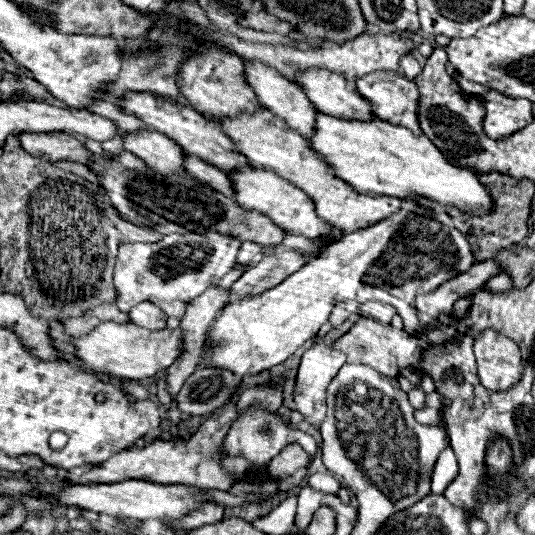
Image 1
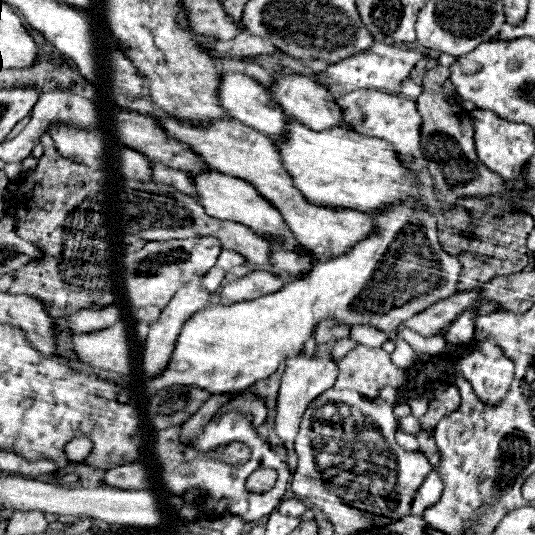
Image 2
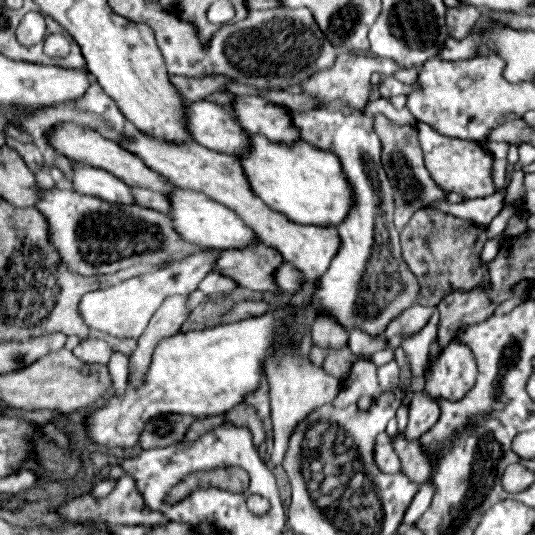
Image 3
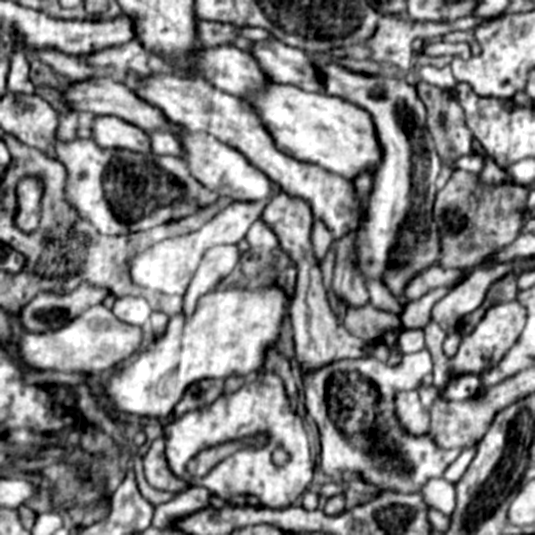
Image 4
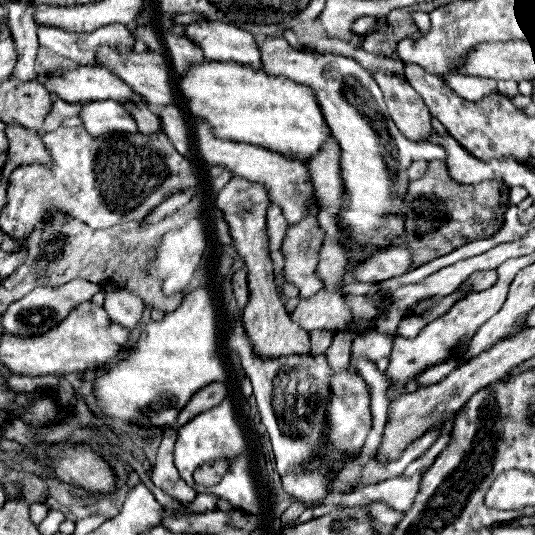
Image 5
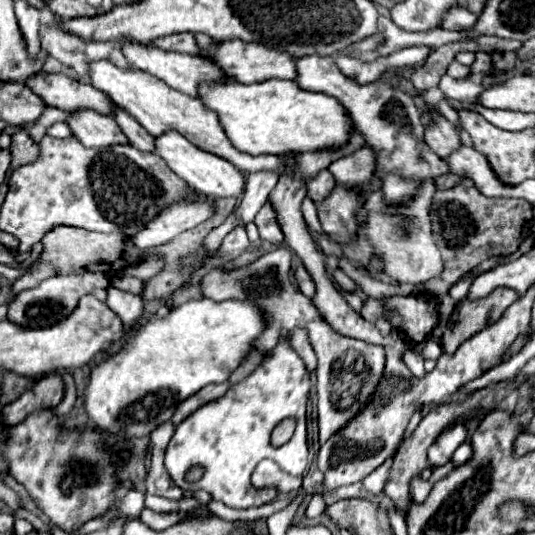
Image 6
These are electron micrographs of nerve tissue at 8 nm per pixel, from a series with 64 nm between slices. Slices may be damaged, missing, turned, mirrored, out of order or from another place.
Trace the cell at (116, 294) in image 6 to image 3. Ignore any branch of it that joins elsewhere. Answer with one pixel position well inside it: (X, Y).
(95, 351)

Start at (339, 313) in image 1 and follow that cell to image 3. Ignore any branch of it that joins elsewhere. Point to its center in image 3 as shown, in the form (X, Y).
(327, 333)

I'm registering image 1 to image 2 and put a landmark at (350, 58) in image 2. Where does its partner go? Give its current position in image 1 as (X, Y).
(354, 45)

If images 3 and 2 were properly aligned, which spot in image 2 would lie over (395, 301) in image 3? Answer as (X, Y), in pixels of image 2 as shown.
(418, 289)

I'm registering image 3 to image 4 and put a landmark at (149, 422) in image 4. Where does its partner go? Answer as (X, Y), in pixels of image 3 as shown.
(112, 459)

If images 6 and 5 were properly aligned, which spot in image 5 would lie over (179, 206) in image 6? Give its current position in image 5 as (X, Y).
(175, 180)

